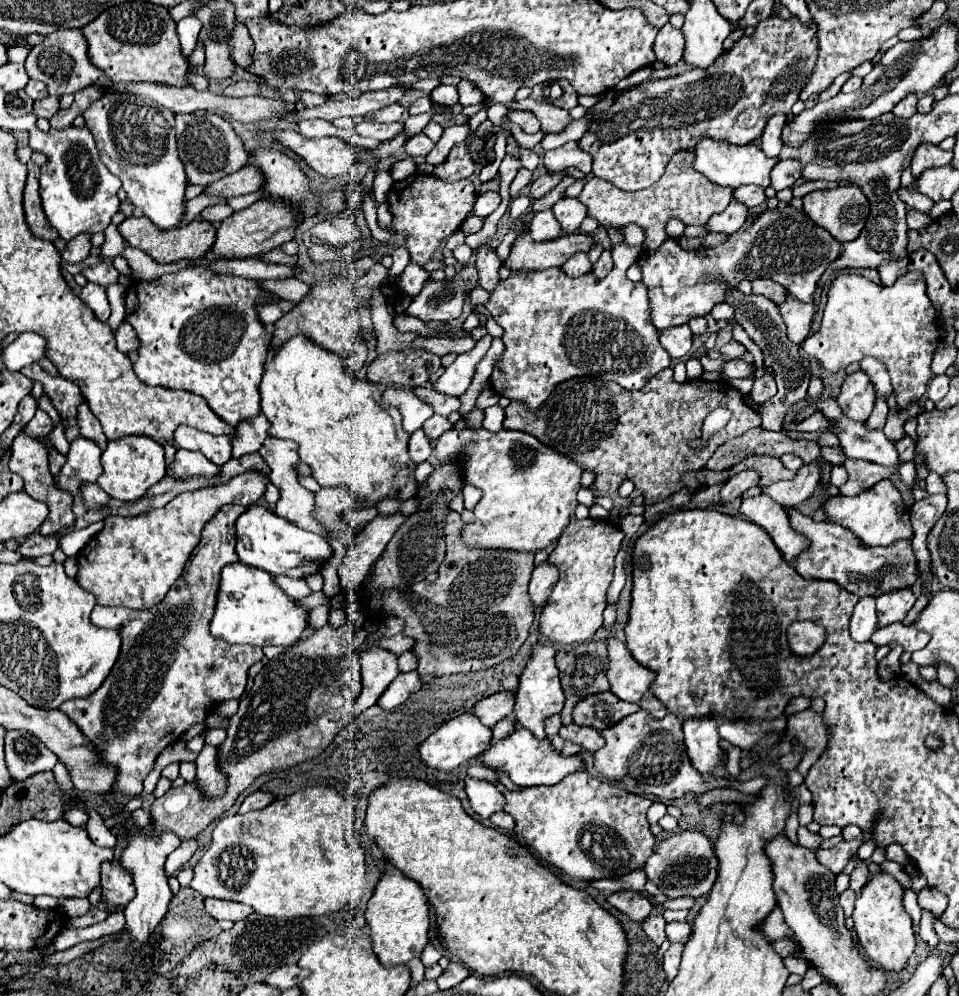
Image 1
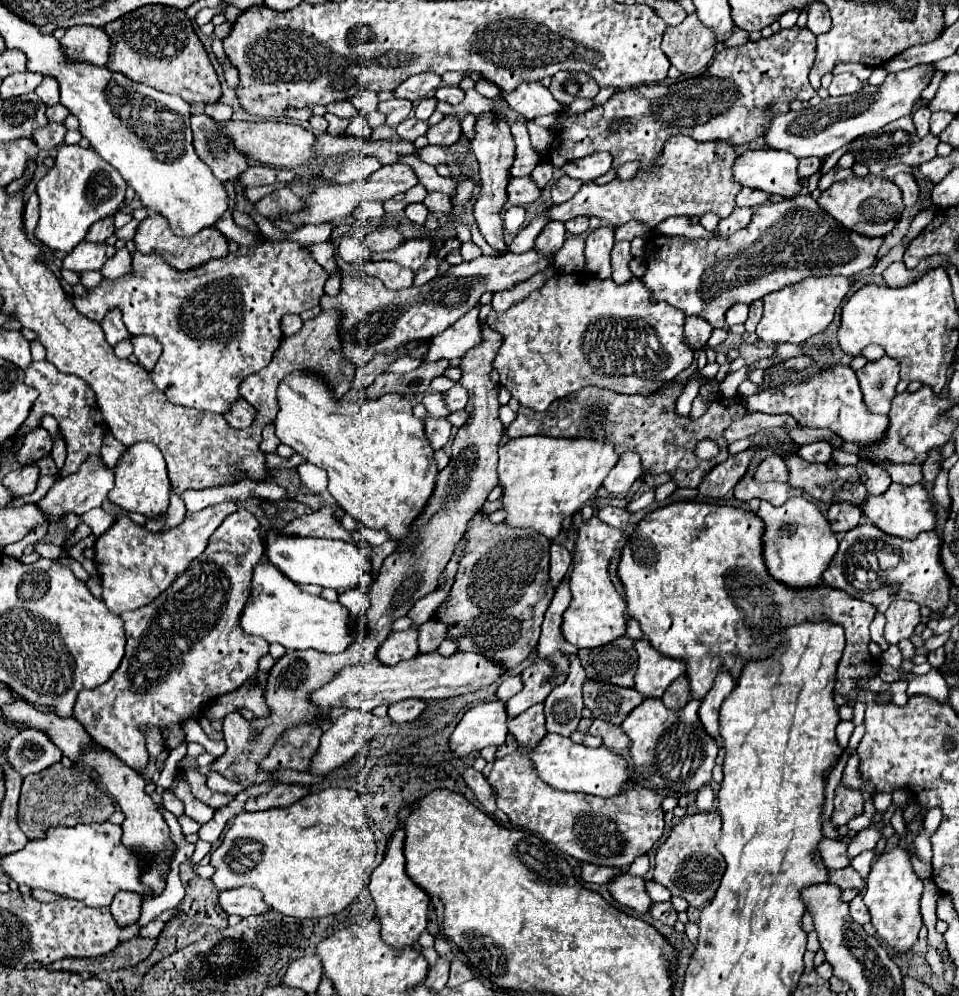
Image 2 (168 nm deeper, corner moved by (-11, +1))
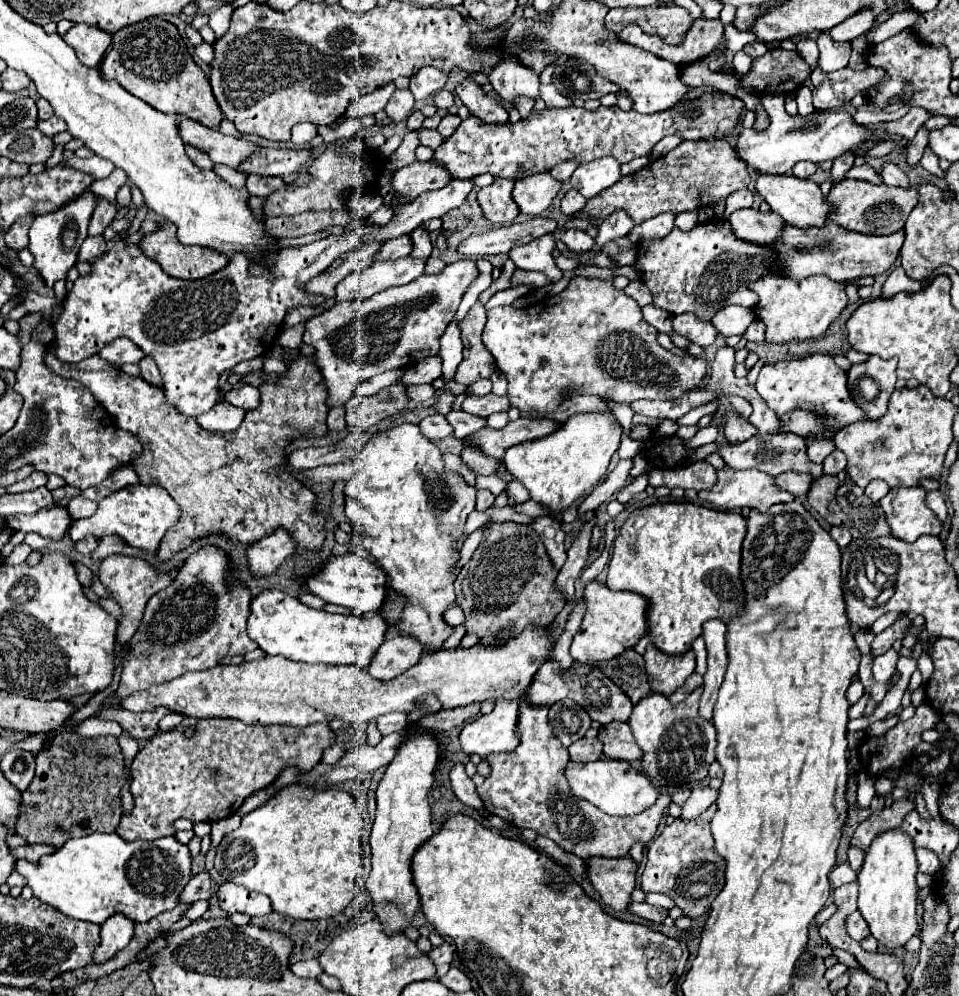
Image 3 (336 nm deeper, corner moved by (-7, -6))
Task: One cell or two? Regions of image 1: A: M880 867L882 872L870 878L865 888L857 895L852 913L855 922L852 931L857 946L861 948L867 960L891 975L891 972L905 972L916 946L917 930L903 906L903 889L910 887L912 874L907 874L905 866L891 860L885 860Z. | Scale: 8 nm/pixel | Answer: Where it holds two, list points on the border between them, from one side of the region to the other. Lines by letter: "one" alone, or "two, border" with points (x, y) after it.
A: two, border (882, 871), (891, 875), (904, 887)

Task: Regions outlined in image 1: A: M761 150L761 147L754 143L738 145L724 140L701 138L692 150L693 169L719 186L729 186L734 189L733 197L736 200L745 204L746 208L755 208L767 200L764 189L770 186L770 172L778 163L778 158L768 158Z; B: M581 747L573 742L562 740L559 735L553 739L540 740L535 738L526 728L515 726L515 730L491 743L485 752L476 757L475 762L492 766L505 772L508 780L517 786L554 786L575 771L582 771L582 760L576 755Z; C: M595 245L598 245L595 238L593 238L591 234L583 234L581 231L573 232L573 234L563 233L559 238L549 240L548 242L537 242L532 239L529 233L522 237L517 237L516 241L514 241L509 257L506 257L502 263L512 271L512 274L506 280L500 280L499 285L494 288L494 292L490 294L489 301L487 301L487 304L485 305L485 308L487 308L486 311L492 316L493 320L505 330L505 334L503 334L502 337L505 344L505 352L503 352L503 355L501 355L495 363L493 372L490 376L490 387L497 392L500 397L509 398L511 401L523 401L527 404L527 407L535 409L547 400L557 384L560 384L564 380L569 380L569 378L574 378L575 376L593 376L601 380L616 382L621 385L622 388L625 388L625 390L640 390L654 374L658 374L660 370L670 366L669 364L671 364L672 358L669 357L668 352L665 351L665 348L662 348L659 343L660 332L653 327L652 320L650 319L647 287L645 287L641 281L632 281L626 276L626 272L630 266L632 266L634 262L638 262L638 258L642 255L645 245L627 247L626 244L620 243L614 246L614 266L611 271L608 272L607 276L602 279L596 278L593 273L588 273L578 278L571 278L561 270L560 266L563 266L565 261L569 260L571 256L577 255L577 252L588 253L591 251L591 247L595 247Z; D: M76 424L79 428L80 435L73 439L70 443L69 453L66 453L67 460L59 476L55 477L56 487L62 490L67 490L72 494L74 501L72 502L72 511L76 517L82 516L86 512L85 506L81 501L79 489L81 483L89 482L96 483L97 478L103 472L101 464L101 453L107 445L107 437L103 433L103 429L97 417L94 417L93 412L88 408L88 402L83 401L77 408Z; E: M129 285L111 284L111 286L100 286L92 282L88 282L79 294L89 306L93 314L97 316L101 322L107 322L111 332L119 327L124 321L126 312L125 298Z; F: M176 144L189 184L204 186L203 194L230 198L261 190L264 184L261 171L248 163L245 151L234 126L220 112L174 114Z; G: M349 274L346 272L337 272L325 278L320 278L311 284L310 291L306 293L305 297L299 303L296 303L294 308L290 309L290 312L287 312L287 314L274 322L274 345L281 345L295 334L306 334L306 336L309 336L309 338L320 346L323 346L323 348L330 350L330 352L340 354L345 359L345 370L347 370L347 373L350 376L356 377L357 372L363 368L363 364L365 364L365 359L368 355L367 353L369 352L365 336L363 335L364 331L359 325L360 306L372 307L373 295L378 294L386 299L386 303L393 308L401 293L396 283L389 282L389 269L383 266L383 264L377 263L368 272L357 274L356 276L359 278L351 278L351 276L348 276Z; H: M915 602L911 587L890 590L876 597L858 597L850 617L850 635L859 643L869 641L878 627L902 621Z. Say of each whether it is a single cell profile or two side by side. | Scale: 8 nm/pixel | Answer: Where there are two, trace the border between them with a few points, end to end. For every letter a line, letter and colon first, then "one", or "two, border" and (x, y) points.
A: two, border (764, 188), (756, 184), (744, 183), (734, 189)
B: two, border (550, 739), (552, 747), (561, 755), (575, 755)
C: two, border (559, 267), (552, 266), (535, 270), (516, 269), (512, 271)
D: two, border (79, 435), (90, 437), (101, 451)
E: two, border (105, 287), (111, 311), (107, 321)
F: two, border (248, 163), (238, 170), (228, 173), (204, 186)
G: one
H: two, border (876, 597), (875, 613), (878, 626)

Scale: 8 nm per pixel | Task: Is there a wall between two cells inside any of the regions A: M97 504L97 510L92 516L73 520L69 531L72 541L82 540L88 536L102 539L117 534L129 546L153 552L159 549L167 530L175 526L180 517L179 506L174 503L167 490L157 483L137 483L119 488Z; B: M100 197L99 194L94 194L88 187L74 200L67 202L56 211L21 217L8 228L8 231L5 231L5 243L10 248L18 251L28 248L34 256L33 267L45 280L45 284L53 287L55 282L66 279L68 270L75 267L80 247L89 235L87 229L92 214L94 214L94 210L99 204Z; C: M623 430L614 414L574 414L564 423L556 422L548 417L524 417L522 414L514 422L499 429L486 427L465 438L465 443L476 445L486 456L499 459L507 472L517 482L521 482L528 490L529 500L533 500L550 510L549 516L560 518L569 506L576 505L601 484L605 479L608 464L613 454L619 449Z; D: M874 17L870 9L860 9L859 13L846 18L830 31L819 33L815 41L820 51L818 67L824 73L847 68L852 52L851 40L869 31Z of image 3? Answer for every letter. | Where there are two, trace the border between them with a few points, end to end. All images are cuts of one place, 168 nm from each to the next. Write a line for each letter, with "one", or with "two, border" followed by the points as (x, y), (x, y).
A: one
B: two, border (32, 216), (32, 222), (27, 232), (27, 247)
C: two, border (561, 423), (553, 432), (547, 435), (511, 445), (503, 453), (500, 460)
D: two, border (828, 31), (827, 33), (833, 39), (850, 42)

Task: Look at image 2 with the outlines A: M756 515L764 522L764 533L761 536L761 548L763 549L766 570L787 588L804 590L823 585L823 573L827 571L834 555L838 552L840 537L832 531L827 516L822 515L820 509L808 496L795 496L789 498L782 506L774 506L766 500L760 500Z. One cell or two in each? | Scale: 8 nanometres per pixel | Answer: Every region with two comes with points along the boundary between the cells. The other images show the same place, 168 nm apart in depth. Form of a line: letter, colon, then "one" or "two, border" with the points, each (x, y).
A: one

